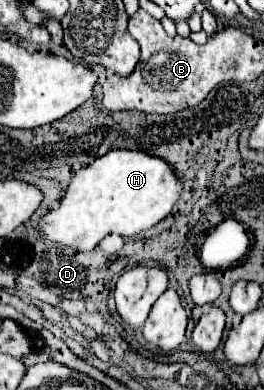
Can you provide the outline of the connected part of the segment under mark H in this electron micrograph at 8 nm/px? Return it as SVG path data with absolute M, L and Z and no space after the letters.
M110 150L74 174L60 206L44 216L40 228L52 242L90 252L106 234L136 236L152 228L172 212L180 192L182 182L162 158L134 150Z

